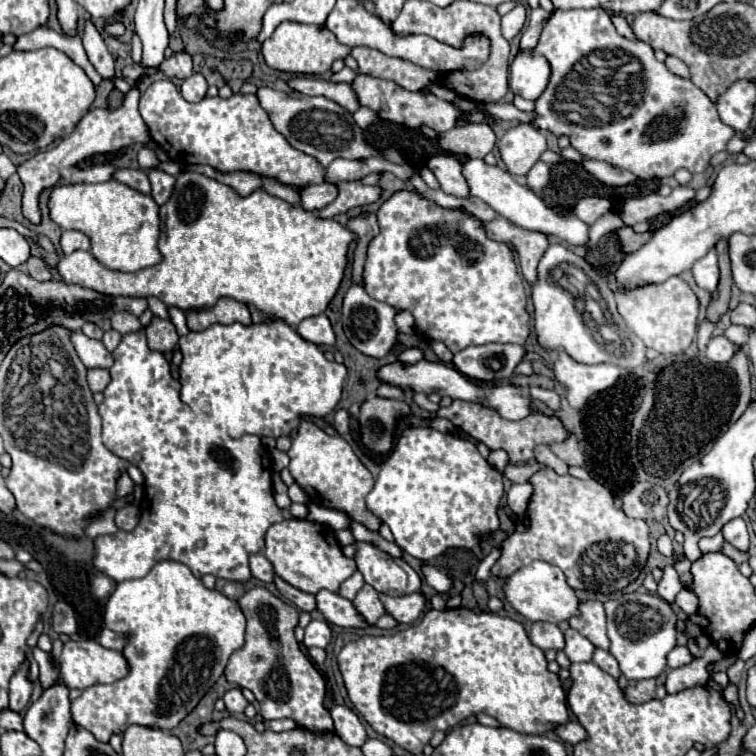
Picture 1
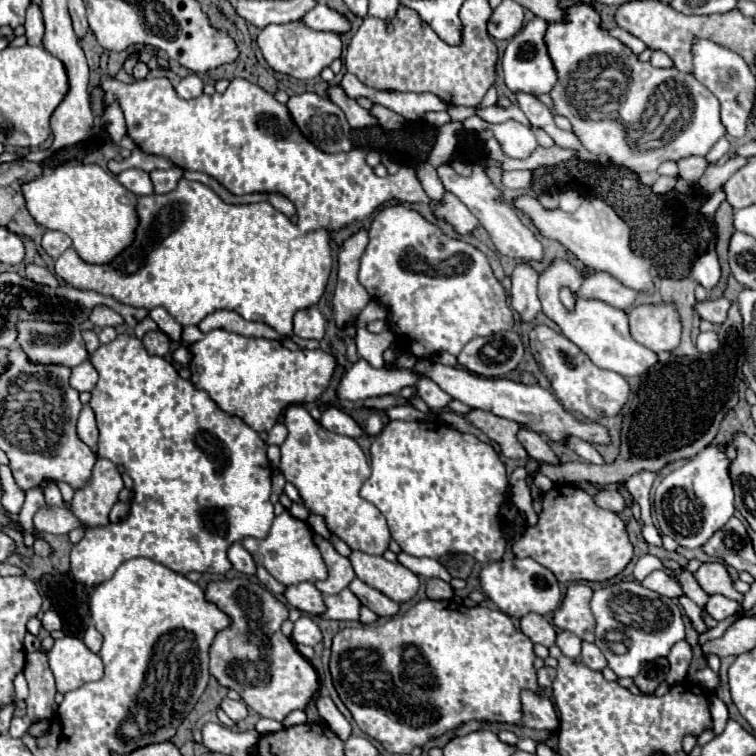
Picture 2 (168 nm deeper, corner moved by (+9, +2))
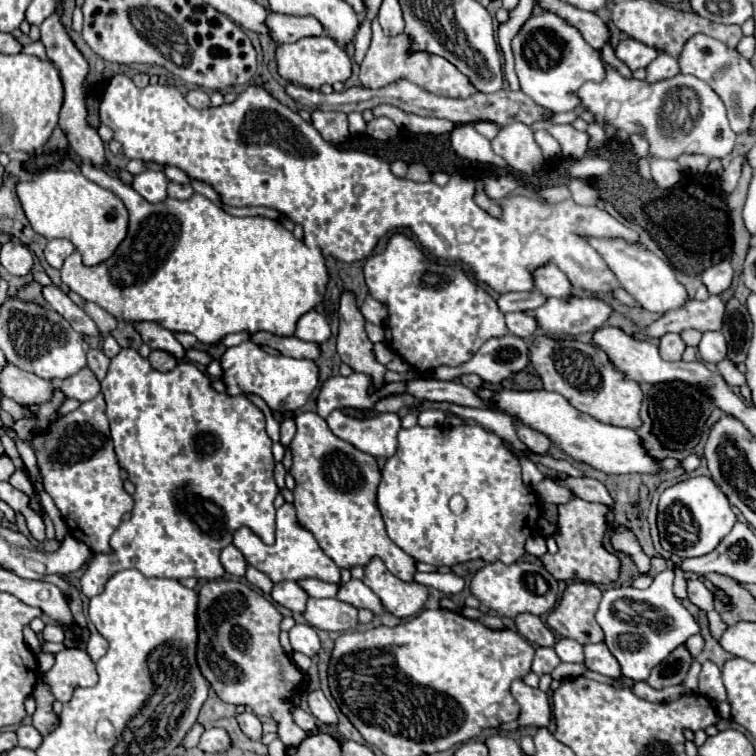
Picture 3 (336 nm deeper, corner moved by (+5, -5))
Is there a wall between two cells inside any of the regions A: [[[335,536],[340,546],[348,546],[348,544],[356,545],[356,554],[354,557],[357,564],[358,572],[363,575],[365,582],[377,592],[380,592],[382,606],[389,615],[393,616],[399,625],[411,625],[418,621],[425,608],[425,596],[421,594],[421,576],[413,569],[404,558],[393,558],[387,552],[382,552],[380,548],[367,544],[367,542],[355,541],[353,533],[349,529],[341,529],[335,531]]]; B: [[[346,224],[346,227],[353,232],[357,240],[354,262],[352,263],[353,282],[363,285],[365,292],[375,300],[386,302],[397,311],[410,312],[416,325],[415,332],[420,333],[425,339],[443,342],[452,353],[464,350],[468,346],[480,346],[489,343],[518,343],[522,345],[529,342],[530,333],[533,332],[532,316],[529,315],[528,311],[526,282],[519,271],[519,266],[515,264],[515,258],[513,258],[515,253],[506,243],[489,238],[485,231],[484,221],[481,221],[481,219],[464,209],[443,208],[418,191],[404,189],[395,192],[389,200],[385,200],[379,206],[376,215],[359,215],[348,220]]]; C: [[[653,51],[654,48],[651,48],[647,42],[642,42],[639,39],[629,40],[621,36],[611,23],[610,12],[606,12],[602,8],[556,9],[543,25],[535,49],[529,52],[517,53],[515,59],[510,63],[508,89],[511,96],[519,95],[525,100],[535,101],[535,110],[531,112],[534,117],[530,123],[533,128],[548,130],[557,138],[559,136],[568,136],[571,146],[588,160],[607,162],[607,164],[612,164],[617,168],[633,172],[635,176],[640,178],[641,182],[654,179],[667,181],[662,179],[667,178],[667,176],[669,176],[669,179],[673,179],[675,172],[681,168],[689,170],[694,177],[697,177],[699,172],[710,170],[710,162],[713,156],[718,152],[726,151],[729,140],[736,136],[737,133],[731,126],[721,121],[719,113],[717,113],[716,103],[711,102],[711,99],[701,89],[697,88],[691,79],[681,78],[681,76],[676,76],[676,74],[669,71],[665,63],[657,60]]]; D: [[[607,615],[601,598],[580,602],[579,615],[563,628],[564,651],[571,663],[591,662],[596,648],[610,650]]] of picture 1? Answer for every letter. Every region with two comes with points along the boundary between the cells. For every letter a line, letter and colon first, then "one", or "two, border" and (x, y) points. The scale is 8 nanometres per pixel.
A: two, border (419, 591), (398, 596), (386, 593), (380, 594)
B: two, border (376, 215), (379, 231), (367, 244), (363, 271), (361, 273), (362, 284)
C: two, border (531, 51), (539, 54), (548, 63), (550, 69), (544, 90), (535, 100)
D: two, border (567, 626), (576, 629), (596, 647)

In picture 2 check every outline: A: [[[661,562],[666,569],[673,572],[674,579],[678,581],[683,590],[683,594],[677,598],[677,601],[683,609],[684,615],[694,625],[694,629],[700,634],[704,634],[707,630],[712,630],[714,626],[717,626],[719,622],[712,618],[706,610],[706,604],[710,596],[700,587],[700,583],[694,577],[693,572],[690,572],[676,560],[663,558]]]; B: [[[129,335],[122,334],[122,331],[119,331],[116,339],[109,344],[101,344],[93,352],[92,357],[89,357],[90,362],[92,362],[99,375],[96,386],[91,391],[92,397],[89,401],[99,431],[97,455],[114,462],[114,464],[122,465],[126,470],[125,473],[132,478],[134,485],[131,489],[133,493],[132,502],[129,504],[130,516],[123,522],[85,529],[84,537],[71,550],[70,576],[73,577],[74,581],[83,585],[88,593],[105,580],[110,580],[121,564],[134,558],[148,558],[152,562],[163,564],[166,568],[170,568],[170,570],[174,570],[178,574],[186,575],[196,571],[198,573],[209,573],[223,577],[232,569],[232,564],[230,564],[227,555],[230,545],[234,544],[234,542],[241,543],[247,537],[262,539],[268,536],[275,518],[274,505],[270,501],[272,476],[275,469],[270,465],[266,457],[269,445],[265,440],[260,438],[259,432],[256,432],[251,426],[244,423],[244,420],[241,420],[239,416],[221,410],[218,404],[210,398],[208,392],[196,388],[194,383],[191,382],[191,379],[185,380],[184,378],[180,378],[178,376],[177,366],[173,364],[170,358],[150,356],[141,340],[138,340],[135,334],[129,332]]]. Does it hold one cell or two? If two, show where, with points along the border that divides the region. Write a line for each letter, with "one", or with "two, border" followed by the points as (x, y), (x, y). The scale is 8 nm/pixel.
A: two, border (683, 593), (700, 609), (701, 619), (707, 629)
B: one

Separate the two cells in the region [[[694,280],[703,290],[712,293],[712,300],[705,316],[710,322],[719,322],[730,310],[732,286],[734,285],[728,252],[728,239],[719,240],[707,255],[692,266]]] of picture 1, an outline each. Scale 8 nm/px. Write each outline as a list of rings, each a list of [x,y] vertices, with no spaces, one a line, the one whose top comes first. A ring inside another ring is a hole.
[[[728,239],[719,240],[714,249],[716,249],[718,256],[720,277],[717,289],[712,292],[712,300],[709,303],[709,307],[706,308],[704,317],[710,322],[716,323],[719,322],[719,318],[730,310],[734,282],[728,252]]]
[[[716,249],[710,250],[707,255],[693,264],[692,275],[699,288],[710,293],[715,292],[720,277]]]

